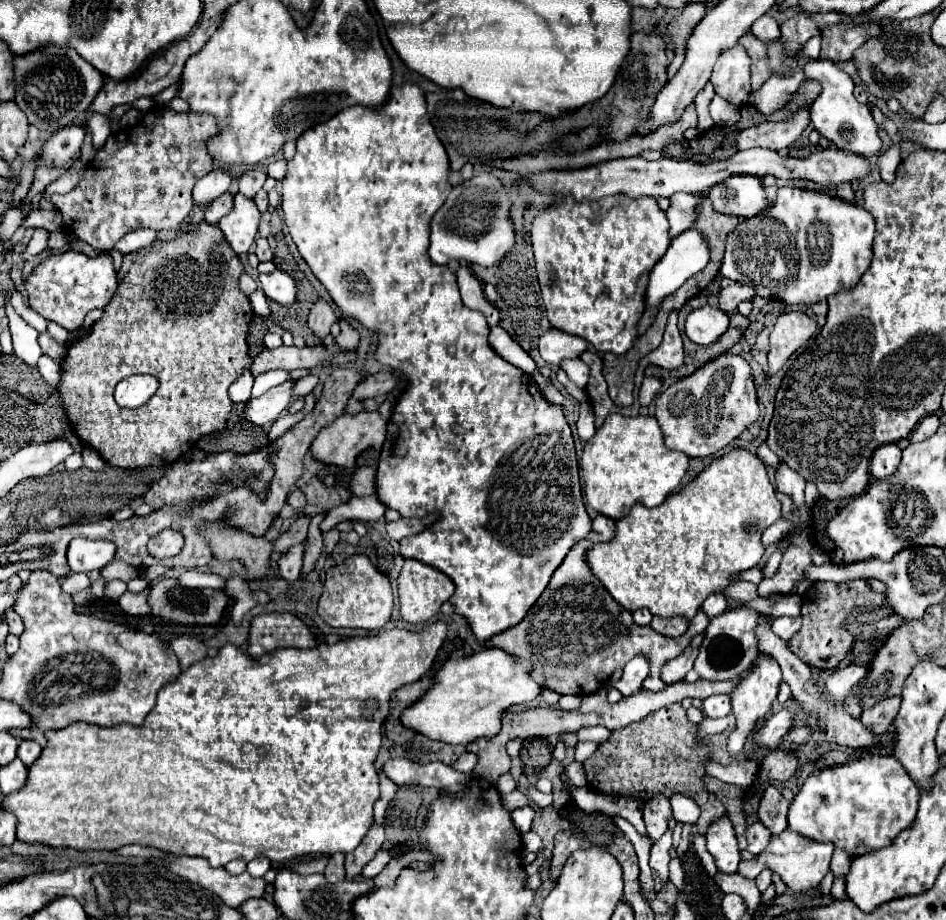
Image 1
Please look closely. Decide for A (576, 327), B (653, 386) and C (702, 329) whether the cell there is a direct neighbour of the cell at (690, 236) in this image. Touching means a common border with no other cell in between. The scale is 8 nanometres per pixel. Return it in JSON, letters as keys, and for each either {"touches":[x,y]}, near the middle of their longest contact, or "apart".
{"A":{"touches":[650,272]},"B":"apart","C":"apart"}

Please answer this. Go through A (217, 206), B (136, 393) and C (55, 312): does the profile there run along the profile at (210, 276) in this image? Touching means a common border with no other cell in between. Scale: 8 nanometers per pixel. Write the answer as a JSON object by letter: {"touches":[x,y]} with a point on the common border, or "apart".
{"A":{"touches":[209,223]},"B":{"touches":[145,401]},"C":{"touches":[115,291]}}

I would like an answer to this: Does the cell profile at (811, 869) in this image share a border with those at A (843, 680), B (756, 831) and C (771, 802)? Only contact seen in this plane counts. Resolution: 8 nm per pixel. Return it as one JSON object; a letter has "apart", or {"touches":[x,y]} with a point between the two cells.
{"A":"apart","B":{"touches":[767,846]},"C":{"touches":[779,833]}}

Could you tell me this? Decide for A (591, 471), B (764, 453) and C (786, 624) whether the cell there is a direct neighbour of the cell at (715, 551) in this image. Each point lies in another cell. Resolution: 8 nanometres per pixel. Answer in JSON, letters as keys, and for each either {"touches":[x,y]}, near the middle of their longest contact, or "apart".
{"A":{"touches":[646,506]},"B":{"touches":[760,459]},"C":"apart"}

